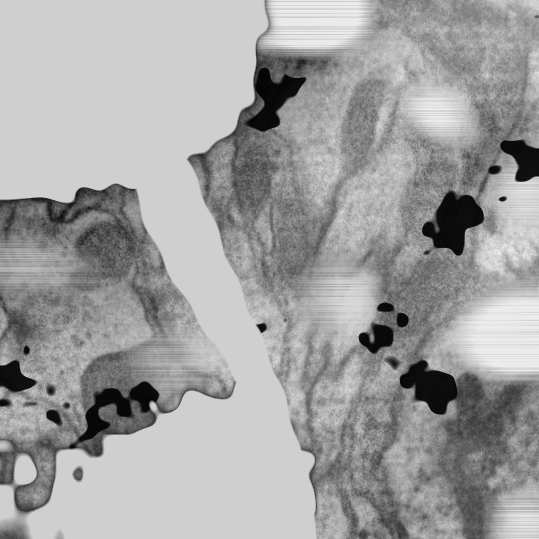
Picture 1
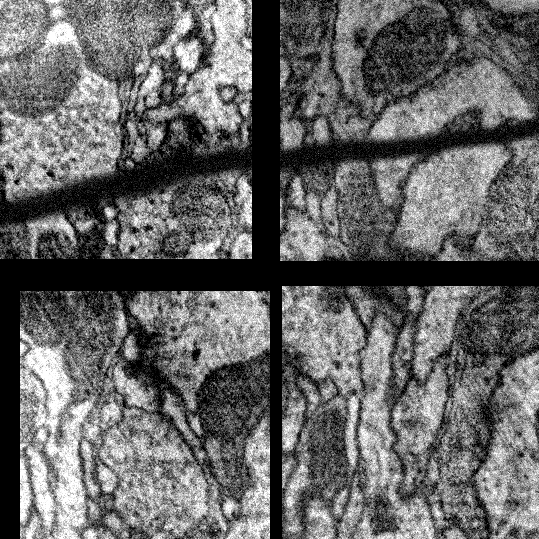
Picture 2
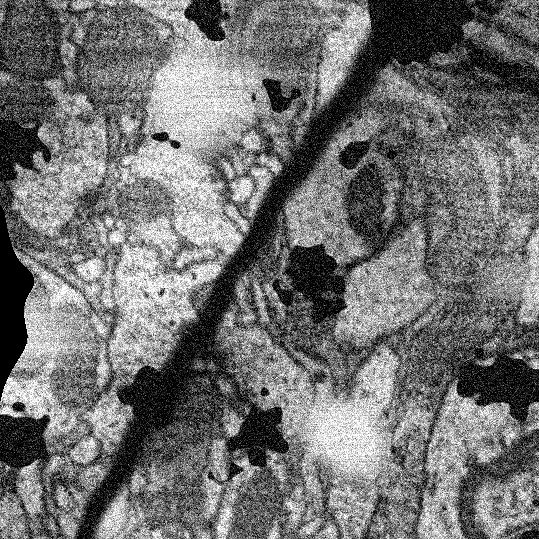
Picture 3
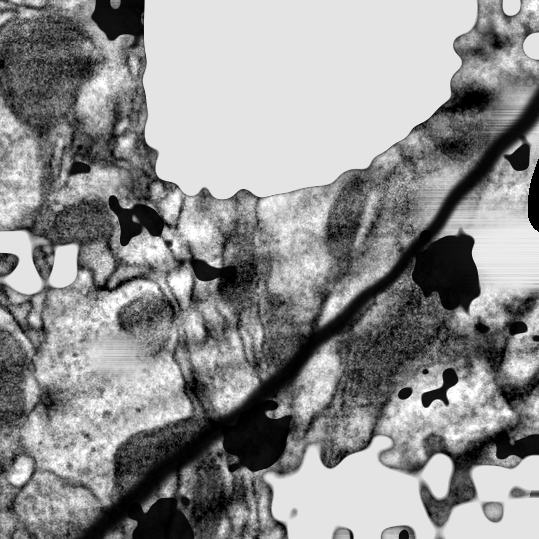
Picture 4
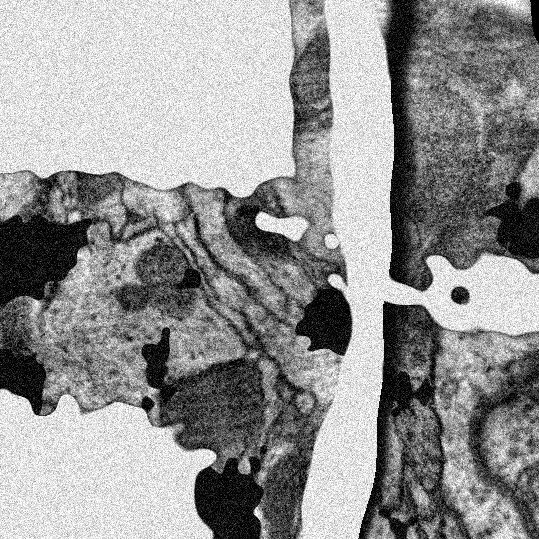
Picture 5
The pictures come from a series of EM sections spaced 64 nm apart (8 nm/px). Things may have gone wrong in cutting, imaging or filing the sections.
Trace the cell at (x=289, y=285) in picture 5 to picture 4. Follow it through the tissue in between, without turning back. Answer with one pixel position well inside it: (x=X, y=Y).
(x=249, y=321)

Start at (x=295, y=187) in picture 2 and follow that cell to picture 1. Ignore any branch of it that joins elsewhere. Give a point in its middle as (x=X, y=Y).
(x=236, y=218)

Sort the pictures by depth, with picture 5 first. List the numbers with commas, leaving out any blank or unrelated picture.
5, 3, 4, 1, 2

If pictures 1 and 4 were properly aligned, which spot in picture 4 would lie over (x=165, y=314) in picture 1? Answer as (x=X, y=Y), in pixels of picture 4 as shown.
(x=205, y=386)

